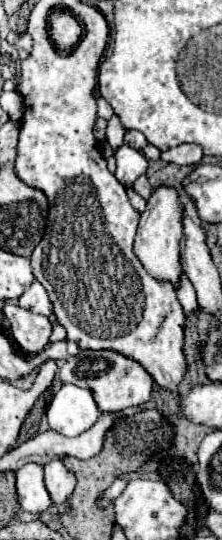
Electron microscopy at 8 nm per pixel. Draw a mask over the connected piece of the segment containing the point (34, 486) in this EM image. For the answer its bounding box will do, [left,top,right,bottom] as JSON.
[16,463,52,513]

